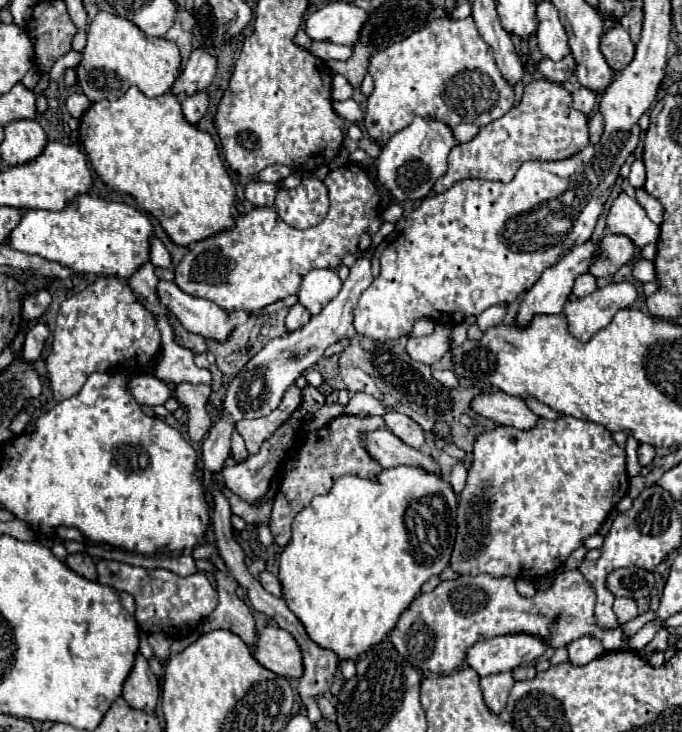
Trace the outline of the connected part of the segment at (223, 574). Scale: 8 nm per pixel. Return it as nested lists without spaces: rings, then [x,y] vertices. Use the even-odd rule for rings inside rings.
[[[202,543],[192,551],[194,559],[212,559],[212,563],[218,567],[218,571],[214,573],[216,583],[220,585],[220,601],[218,607],[202,621],[200,629],[204,633],[214,631],[214,629],[228,629],[234,631],[236,635],[240,635],[248,645],[256,643],[256,623],[252,617],[250,607],[246,605],[244,599],[240,599],[234,591],[238,587],[238,581],[228,573],[224,561],[220,561],[220,557],[216,555],[214,545]]]

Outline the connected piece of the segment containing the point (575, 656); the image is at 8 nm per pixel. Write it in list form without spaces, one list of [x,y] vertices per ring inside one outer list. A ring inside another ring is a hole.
[[[584,635],[568,645],[568,653],[570,653],[570,661],[574,665],[586,665],[592,659],[600,657],[604,653],[604,647],[600,645],[600,639]]]

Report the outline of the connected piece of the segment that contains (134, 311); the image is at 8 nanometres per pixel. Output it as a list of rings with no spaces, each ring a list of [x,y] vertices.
[[[98,277],[94,283],[90,283],[84,291],[76,293],[74,297],[66,299],[60,305],[60,313],[56,319],[54,339],[52,347],[46,359],[48,375],[50,375],[50,387],[54,401],[64,401],[72,395],[76,395],[82,385],[86,383],[88,375],[100,371],[100,373],[120,373],[126,371],[128,375],[146,375],[152,373],[156,365],[156,357],[160,355],[160,331],[156,327],[156,321],[144,305],[138,303],[134,291],[116,277]]]

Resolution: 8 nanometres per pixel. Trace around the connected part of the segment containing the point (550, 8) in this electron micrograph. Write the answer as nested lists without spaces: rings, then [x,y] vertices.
[[[542,1],[538,5],[538,49],[544,57],[552,61],[560,61],[570,55],[570,45],[566,37],[566,29],[562,27],[556,7],[550,1]]]

